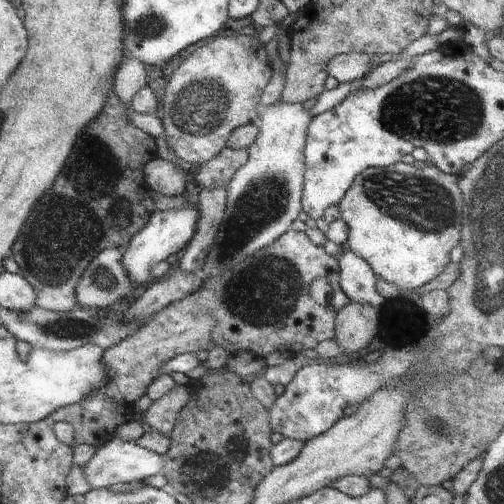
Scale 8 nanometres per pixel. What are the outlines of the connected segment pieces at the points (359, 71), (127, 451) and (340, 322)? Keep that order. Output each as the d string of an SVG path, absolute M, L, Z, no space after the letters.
M341 53L334 56L326 64L326 75L332 76L338 83L349 83L362 78L367 69L370 70L374 54L366 53Z
M114 436L107 443L96 448L94 455L81 467L84 480L90 489L106 489L116 484L142 482L144 478L158 474L161 457L155 452L146 450L132 441L122 441Z
M350 301L335 318L335 338L344 354L366 348L378 333L379 309Z

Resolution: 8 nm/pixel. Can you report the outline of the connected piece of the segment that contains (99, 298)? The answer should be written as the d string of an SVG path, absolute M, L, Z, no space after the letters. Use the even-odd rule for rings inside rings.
M108 247L100 251L82 273L75 288L75 299L80 307L105 312L116 300L131 298L134 288L123 265L122 249Z

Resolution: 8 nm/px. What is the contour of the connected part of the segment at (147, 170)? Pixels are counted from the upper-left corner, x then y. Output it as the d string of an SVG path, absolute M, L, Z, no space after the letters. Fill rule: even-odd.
M158 156L144 165L143 173L153 192L170 198L186 191L186 183L191 180L190 170L181 163L176 165Z

